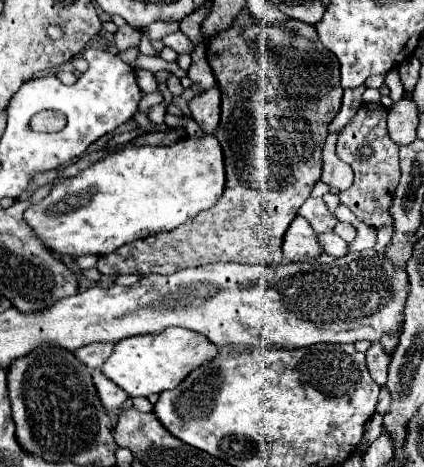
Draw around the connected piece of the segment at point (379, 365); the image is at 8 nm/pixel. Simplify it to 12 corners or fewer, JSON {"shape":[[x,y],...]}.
{"shape":[[377,341],[365,351],[367,367],[381,387],[387,383],[391,357]]}

